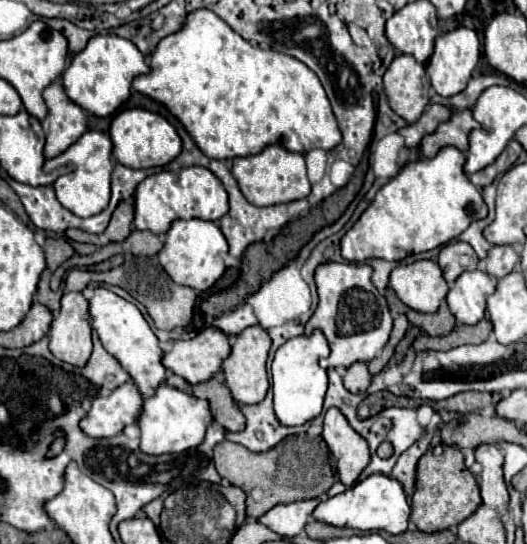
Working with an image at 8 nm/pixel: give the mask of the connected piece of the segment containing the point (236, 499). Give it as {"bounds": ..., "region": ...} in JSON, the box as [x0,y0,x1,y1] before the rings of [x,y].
{"bounds":[219,485,245,527],"region":[[[225,485],[225,489],[219,489],[219,493],[233,505],[237,511],[237,527],[245,521],[245,493],[235,485]]]}

